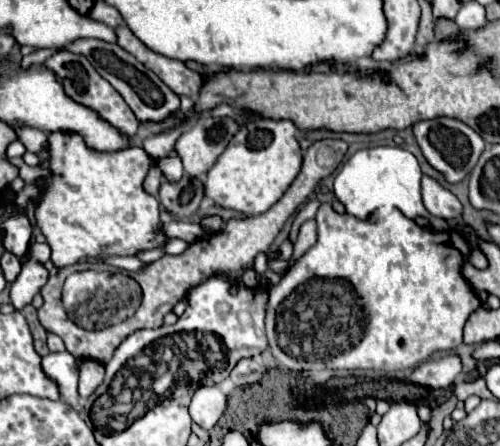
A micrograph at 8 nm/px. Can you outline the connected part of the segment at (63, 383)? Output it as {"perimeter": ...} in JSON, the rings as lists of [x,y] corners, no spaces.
{"perimeter":[[[57,352],[43,358],[41,368],[47,378],[51,378],[61,394],[61,400],[69,406],[73,406],[77,412],[81,412],[79,406],[79,394],[77,394],[77,360],[69,352]]]}

